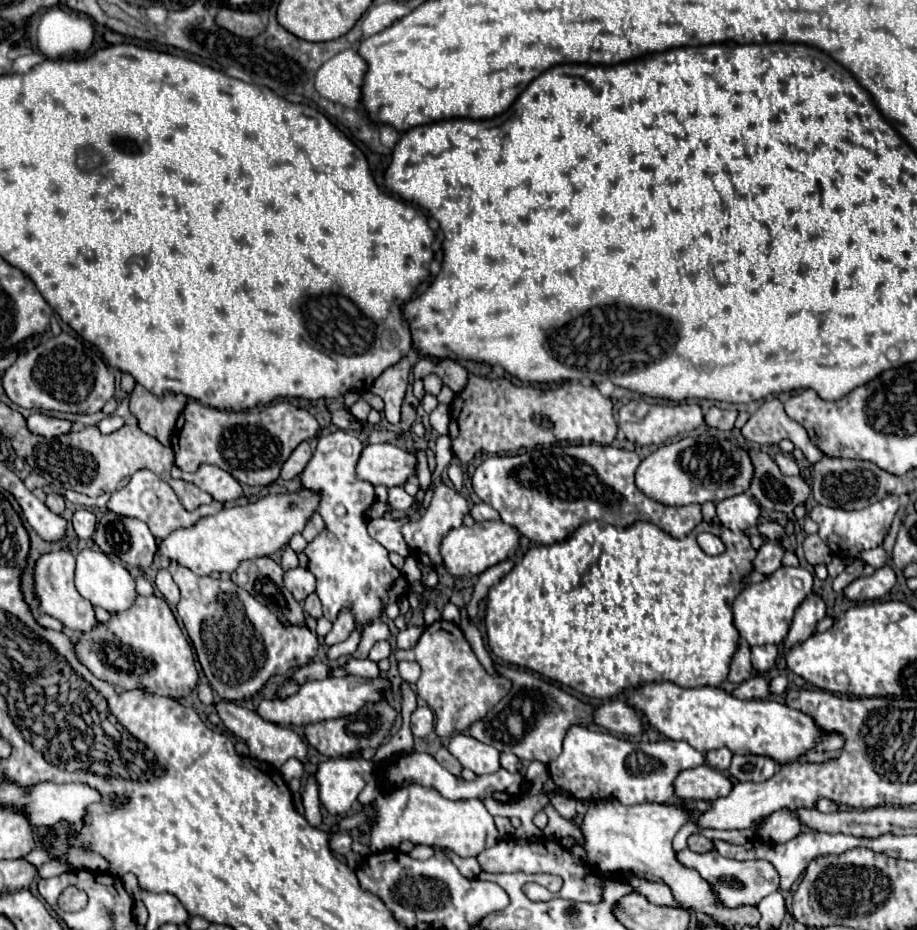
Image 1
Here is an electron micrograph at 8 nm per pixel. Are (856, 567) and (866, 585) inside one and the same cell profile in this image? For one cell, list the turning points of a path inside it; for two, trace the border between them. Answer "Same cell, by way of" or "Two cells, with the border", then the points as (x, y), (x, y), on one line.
Two cells, with the border (841, 595), (843, 588), (846, 588), (849, 584), (851, 584), (851, 582), (853, 582), (853, 580), (856, 580), (857, 578), (860, 578), (864, 575)

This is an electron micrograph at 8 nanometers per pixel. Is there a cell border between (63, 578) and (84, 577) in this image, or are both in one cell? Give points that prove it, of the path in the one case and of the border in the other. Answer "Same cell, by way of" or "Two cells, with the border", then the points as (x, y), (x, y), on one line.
Two cells, with the border (75, 554), (75, 586), (77, 587), (79, 594), (81, 594), (83, 598), (89, 600), (89, 602), (91, 602), (91, 604), (94, 606)

